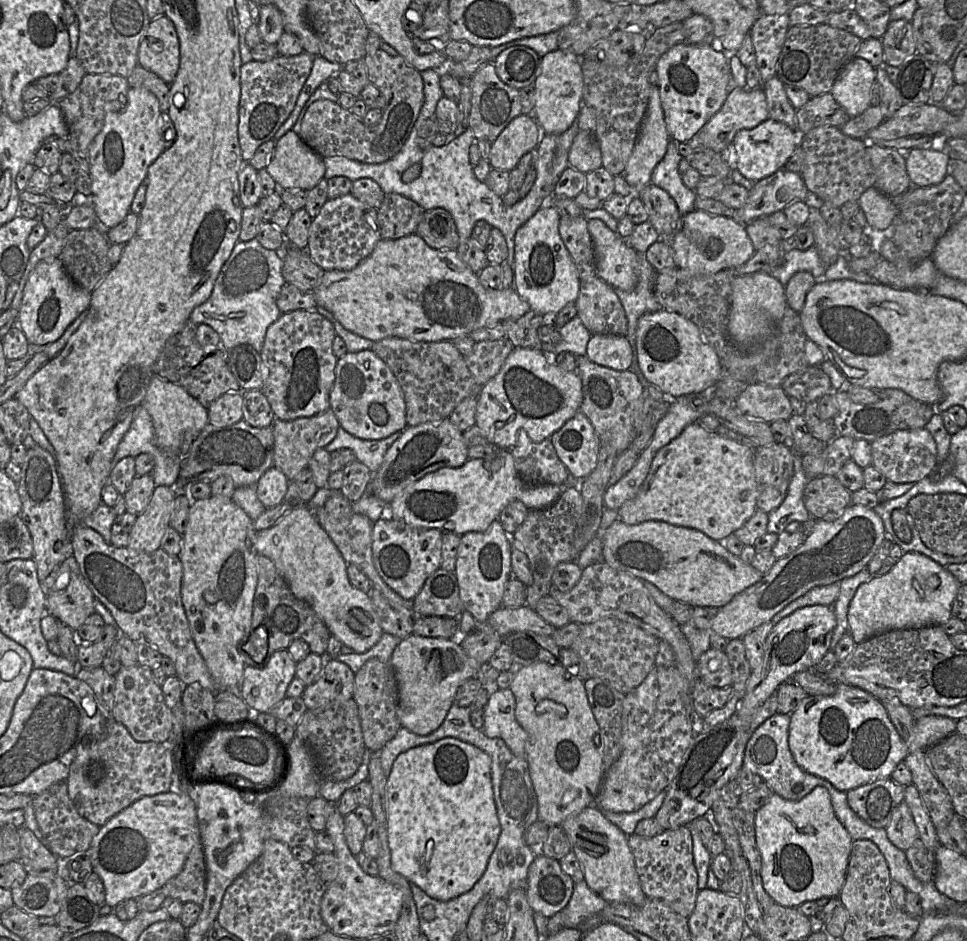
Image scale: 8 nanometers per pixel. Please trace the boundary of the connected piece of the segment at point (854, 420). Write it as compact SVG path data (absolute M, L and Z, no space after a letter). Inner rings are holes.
M843 388L834 391L834 398L837 402L837 414L832 419L832 422L837 436L872 442L897 430L925 428L931 417L938 412L935 409L935 405L915 400L902 390L889 388L877 391L879 392L878 401L867 405L853 402Z

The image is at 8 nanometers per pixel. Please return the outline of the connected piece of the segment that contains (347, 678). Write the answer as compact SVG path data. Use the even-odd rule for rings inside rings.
M326 652L320 656L323 670L301 695L308 710L332 706L353 698L355 674L351 668L329 657Z

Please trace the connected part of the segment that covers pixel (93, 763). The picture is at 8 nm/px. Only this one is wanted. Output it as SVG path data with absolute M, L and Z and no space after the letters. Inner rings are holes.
M110 716L105 739L98 740L90 734L84 735L81 739L66 781L69 798L78 813L101 827L136 800L170 791L173 782L176 782L176 749L174 754L174 746L167 740L165 742L137 742L124 725Z

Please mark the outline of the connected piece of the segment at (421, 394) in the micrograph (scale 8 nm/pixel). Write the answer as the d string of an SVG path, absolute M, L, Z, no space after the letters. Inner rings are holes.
M392 337L375 342L371 351L391 369L403 390L407 426L447 419L465 398L478 397L482 387L476 383L465 357L451 341L412 342Z

